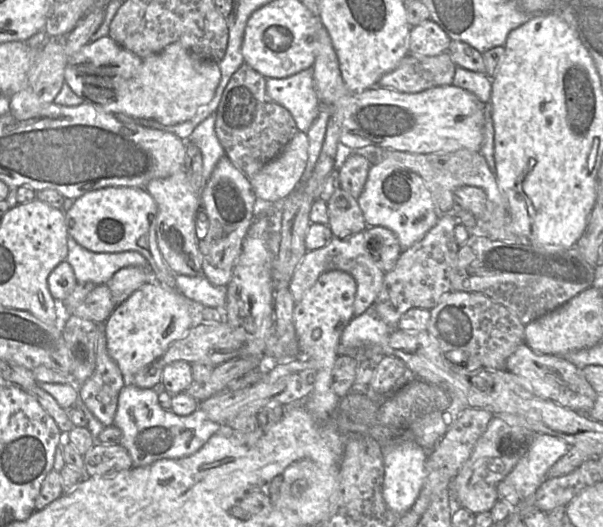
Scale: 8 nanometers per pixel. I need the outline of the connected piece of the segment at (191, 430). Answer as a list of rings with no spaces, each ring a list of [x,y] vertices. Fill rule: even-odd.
[[[127,382],[120,391],[113,425],[122,431],[120,444],[131,456],[133,467],[146,466],[161,459],[180,459],[190,456],[202,448],[221,427],[218,423],[211,421],[201,409],[187,416],[178,416],[171,410],[164,410],[158,401],[158,389],[140,388],[132,382]]]

